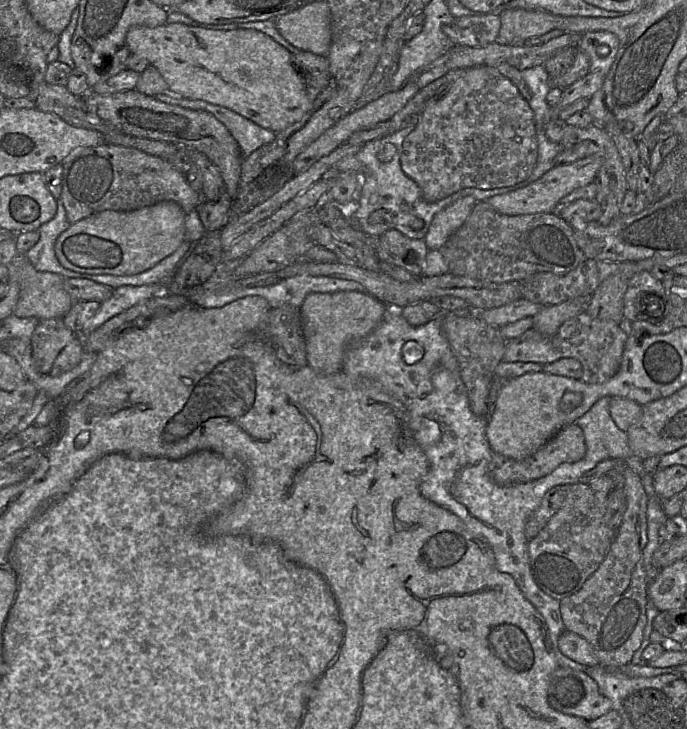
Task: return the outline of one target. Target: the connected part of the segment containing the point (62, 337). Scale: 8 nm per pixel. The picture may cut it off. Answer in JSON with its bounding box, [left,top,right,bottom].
[30,319,82,377]

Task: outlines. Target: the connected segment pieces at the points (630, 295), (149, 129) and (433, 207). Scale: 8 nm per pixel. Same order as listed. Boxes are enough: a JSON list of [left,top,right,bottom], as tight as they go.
[[623,271,668,324],[82,90,243,198],[348,115,514,239]]

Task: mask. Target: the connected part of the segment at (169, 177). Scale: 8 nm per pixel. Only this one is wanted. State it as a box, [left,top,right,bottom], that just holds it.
[60,144,201,223]

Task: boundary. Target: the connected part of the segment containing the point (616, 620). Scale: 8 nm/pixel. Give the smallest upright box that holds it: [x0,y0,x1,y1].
[560,466,649,668]

